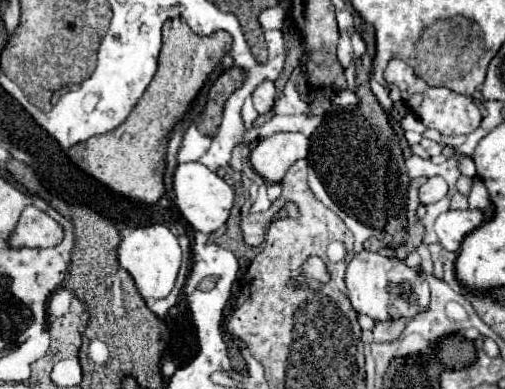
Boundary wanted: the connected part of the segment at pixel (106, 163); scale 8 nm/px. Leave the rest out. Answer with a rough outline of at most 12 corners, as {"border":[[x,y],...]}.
{"border":[[163,25],[131,119],[67,153],[115,193],[155,205],[171,129],[231,49]]}

